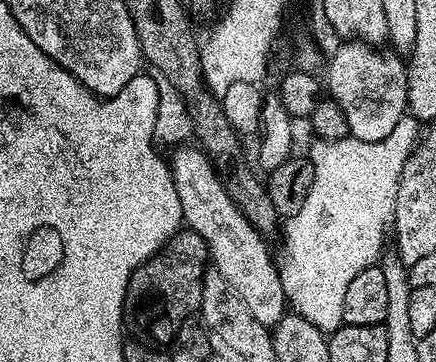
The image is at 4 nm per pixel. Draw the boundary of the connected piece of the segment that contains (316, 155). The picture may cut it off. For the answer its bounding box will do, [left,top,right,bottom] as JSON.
[277,116,420,332]

